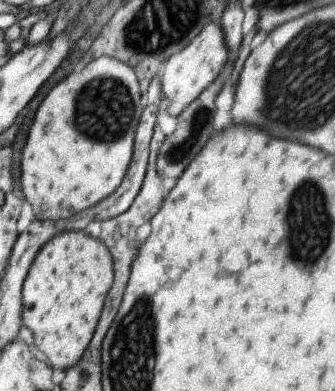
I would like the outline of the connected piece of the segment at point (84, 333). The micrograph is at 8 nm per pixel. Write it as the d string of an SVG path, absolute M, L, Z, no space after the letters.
M67 230L41 248L25 280L22 317L24 325L33 330L35 349L52 368L66 373L81 362L113 282L115 262L107 244L99 237Z

